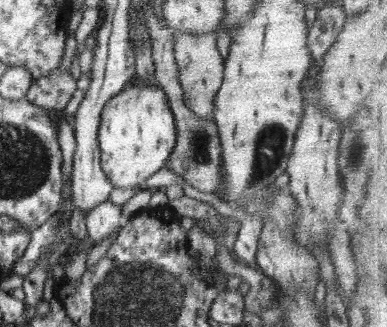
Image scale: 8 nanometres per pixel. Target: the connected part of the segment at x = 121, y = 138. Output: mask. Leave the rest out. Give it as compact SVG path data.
M133 80L103 105L97 132L101 153L101 169L105 171L107 178L115 187L131 188L134 192L137 192L144 187L149 176L165 166L175 148L176 138L175 117L169 106L165 91L160 86L141 85L138 84L138 81Z

